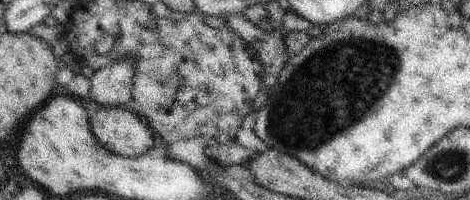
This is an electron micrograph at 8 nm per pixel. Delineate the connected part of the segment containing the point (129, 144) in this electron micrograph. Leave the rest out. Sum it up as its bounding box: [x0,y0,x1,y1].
[88,107,155,159]

